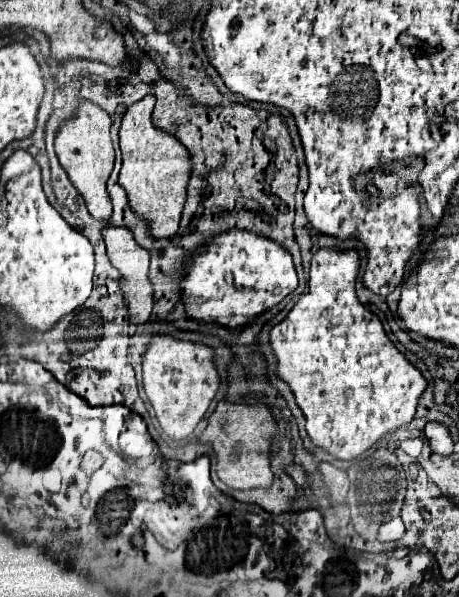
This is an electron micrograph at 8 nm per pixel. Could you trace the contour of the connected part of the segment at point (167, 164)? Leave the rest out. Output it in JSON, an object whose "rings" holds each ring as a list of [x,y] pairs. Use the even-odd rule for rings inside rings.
{"rings":[[[153,95],[145,97],[145,113],[143,107],[133,103],[123,121],[121,133],[121,153],[123,153],[123,187],[129,195],[129,203],[141,217],[147,217],[151,223],[153,237],[173,237],[179,231],[181,213],[185,207],[185,193],[193,169],[191,153],[167,131],[153,125],[153,117],[149,115],[149,107],[155,105]],[[151,117],[151,121],[147,121]]]}

